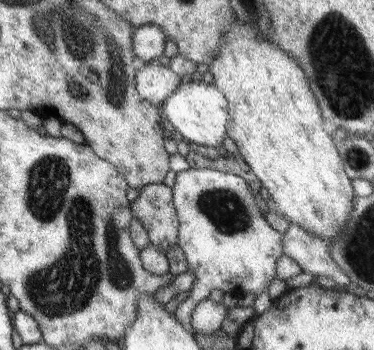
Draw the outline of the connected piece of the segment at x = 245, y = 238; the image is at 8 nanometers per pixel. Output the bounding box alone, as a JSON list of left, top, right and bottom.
[172,168,282,334]

